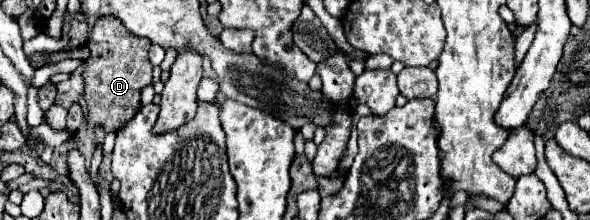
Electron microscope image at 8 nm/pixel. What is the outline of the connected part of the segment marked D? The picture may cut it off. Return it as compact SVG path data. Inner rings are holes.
M102 16L100 20L96 20L92 32L88 34L88 48L90 48L90 58L86 60L86 66L84 66L86 106L74 104L70 108L70 112L68 112L68 128L70 130L78 130L80 124L84 122L84 118L88 118L90 134L94 134L94 126L96 124L102 124L106 134L108 132L116 132L120 128L120 124L124 124L124 120L132 120L132 116L136 116L136 112L140 110L140 90L152 82L152 64L148 60L150 42L128 34L122 28L120 20L112 20L112 16Z

